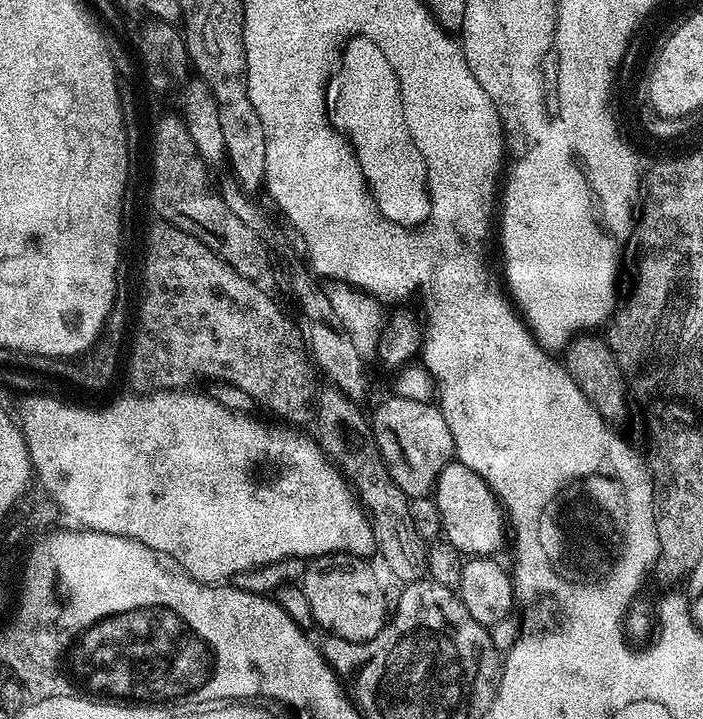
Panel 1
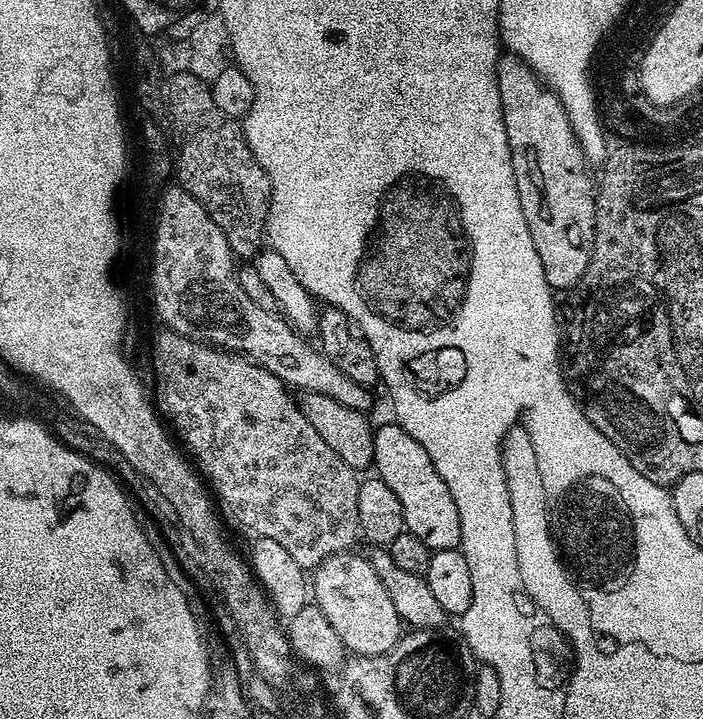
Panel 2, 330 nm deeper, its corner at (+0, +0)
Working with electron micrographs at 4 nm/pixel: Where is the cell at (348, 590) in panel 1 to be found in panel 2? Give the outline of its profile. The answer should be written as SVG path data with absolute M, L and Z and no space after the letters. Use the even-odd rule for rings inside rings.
M352 550L339 552L315 568L310 580L314 603L321 608L322 614L353 657L386 654L400 641L402 621L371 559L364 557L363 560L354 553Z

